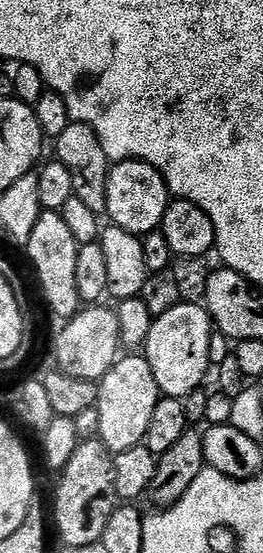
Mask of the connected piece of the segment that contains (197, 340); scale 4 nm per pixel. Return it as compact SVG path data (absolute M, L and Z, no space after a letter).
M180 304L167 315L153 318L153 326L143 346L143 356L151 363L151 375L166 397L189 399L209 373L209 352L213 349L215 326L204 304Z

